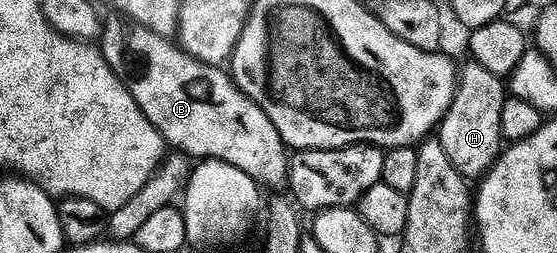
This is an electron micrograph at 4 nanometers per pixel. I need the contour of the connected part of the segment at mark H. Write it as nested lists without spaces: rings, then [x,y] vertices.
[[[469,65],[466,71],[464,68],[460,72],[453,103],[439,124],[439,140],[446,150],[447,157],[451,159],[451,165],[460,175],[484,176],[497,162],[503,150],[501,118],[506,98],[506,84],[498,76],[487,73],[476,65]]]

